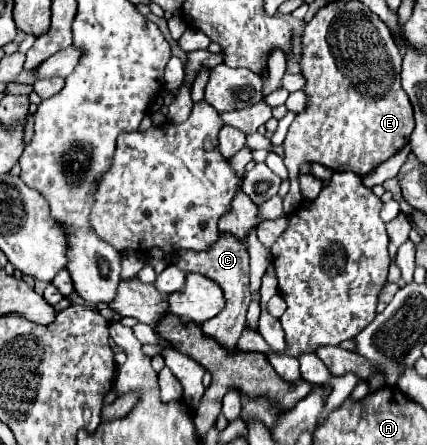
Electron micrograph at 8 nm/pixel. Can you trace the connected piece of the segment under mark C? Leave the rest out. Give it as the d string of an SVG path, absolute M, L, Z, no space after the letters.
M220 232L218 240L208 250L202 250L202 252L178 250L174 254L174 264L184 272L200 272L200 274L216 280L216 284L222 288L226 306L222 308L222 312L218 316L214 316L212 320L206 320L202 324L202 330L204 330L204 334L216 338L220 344L230 346L234 350L242 330L246 328L246 310L250 304L250 256L248 256L246 244L242 240L238 240L236 236L230 236L228 232Z

